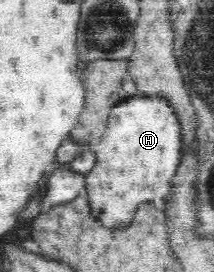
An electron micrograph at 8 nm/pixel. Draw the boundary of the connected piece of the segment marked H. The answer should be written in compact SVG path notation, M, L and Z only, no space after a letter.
M133 96L117 103L101 138L94 144L95 166L86 172L86 188L93 216L105 228L131 224L139 202L165 198L181 160L181 129L167 101Z

